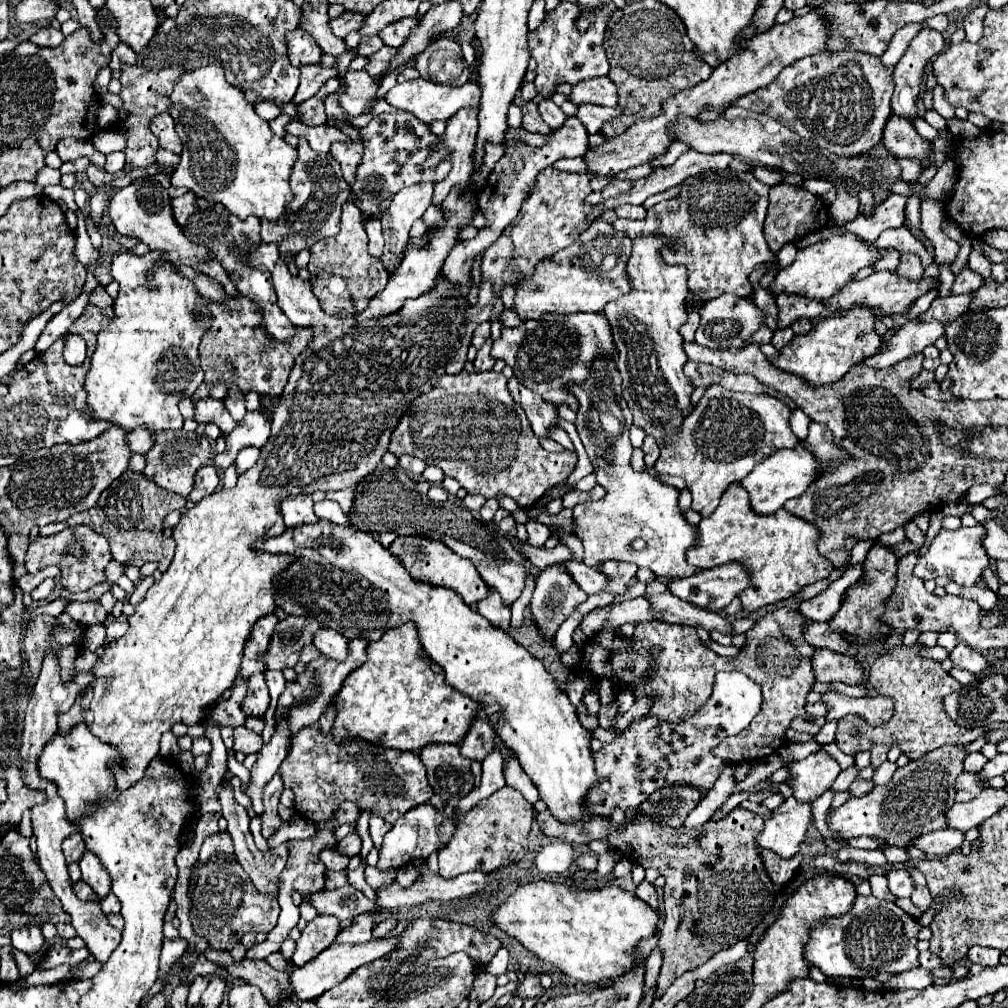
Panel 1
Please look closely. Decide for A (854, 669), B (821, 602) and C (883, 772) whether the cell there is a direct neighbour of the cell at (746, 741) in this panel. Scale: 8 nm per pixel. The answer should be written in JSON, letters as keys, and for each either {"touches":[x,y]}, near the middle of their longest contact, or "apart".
{"A":{"touches":[811,666]},"B":{"touches":[802,614]},"C":"apart"}

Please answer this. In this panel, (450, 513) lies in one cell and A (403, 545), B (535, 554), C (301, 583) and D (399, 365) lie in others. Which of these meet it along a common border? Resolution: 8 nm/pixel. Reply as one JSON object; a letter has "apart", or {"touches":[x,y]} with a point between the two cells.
{"A":{"touches":[455,553]},"B":{"touches":[517,549]},"C":{"touches":[363,531]},"D":{"touches":[368,475]}}

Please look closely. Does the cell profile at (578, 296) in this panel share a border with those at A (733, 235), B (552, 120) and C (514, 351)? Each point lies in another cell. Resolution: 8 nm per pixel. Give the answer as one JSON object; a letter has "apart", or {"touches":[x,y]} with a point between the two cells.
{"A":{"touches":[621,234]},"B":"apart","C":{"touches":[563,313]}}

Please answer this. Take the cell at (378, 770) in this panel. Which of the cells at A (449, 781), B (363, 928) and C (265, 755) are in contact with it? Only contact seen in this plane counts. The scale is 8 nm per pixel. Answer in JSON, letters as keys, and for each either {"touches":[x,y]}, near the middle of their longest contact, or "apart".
{"A":{"touches":[426,771]},"B":"apart","C":{"touches":[286,755]}}

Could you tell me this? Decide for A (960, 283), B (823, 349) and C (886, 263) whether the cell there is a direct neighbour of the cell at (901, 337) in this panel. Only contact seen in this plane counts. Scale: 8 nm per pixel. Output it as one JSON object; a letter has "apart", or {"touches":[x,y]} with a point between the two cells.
{"A":"apart","B":{"touches":[871,356]},"C":"apart"}

